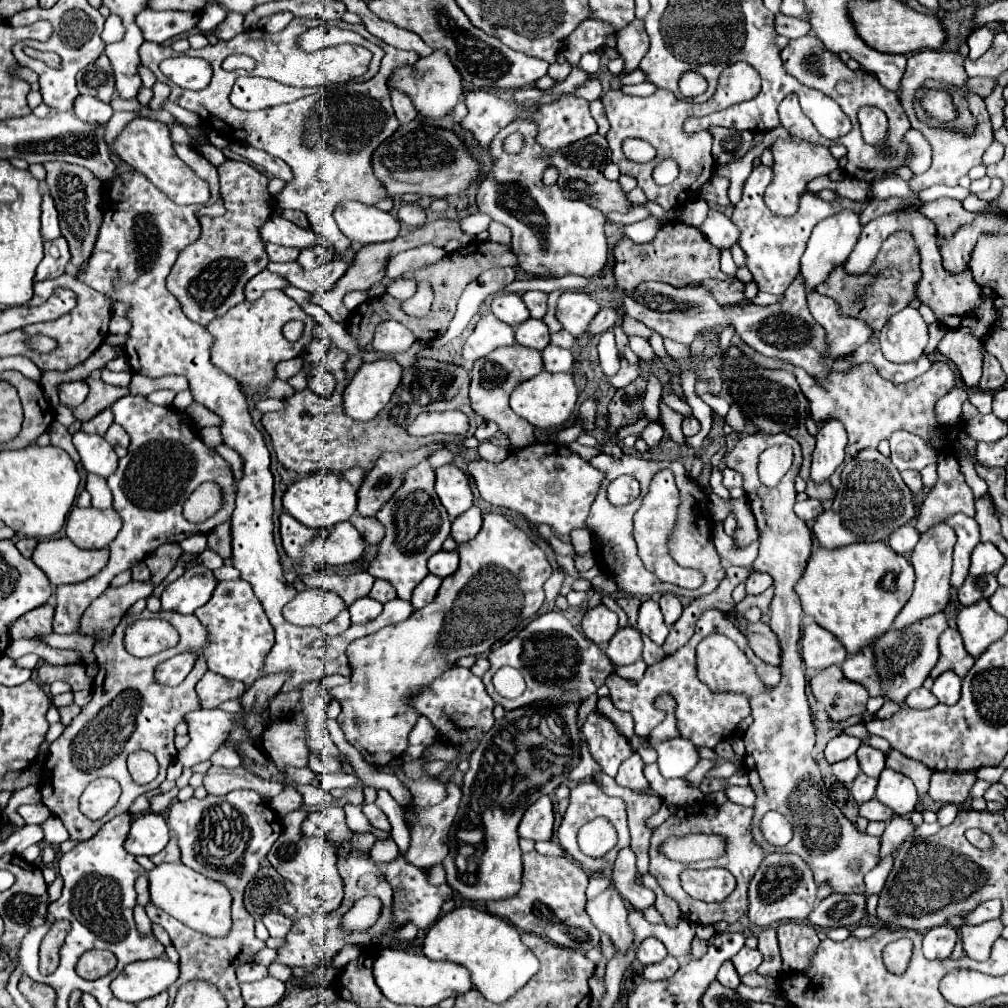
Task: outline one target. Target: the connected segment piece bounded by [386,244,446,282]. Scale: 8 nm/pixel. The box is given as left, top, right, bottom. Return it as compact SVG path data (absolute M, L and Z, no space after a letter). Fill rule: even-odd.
M424 244L424 246L418 246L414 250L408 250L408 252L400 252L398 256L392 257L386 267L387 276L391 282L402 278L404 272L408 270L418 270L418 268L424 268L428 264L434 264L438 262L446 252L438 246L432 246L432 244Z

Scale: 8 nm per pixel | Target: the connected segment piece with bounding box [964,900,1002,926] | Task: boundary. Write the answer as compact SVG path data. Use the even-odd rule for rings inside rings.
M990 900L990 902L984 902L980 904L974 912L970 912L968 916L964 916L966 924L982 924L986 920L994 920L994 918L1000 918L1002 914L1002 902L1000 900Z

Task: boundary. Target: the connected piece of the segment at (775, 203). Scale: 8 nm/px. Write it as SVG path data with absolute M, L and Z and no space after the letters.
M790 136L786 140L778 138L772 144L772 152L774 152L774 168L772 168L774 180L764 194L764 200L766 200L766 206L778 216L792 216L798 210L798 196L802 196L802 192L806 192L806 184L812 178L830 174L832 170L838 168L838 160L830 154L828 148L814 146L796 136Z

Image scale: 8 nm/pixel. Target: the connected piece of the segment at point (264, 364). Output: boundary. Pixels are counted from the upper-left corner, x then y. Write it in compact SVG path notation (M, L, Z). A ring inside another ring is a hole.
M270 290L254 302L242 302L230 308L230 312L220 316L218 320L214 320L214 324L208 324L206 328L216 338L212 348L214 364L218 364L218 368L224 368L226 374L234 376L234 380L246 386L246 394L264 394L266 384L276 378L274 366L282 360L300 356L304 346L312 340L314 326L316 320L308 316L292 298L288 298L282 290ZM290 320L304 322L304 332L298 342L290 342L282 336L282 326Z

